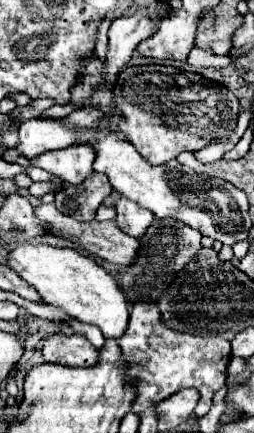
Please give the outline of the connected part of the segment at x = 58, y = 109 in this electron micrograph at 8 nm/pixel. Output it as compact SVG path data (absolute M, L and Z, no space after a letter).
M55 104L51 108L47 108L39 118L49 118L49 120L59 120L59 118L65 118L67 114L73 112L73 104Z

